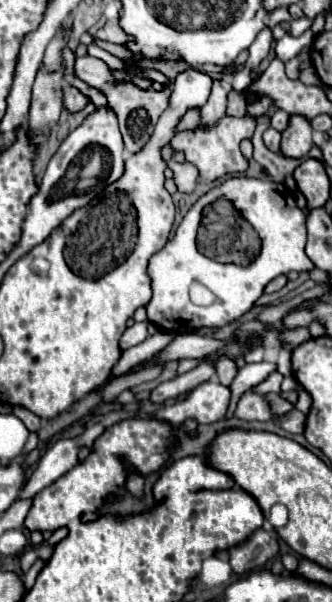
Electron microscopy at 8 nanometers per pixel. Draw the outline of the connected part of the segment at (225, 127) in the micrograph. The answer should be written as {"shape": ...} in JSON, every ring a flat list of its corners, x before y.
{"shape":[[216,80,212,84,212,94,208,102,200,108,200,126,194,130,178,132,170,142,172,152,184,152,186,160,198,168,200,182,204,180,214,182,224,174,240,174,248,170,248,160,240,152,240,142,246,138,252,138,256,130,256,122,248,116,234,118,226,114,226,98,230,90,232,86,228,80]]}

